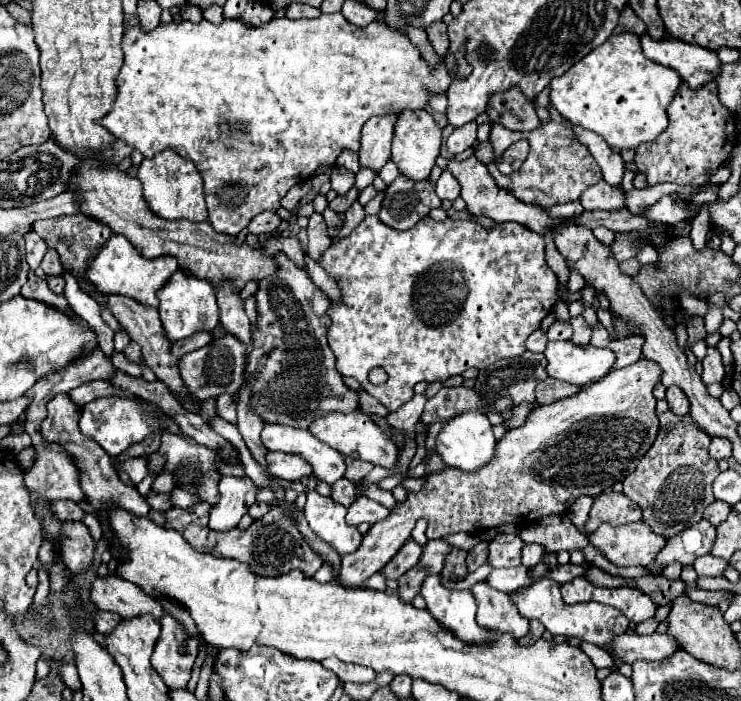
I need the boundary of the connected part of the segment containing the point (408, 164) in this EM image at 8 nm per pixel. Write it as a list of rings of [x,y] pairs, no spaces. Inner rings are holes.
[[[407,108],[399,114],[397,124],[395,124],[391,160],[397,164],[397,168],[403,176],[409,176],[411,180],[429,178],[429,172],[435,166],[435,158],[439,156],[439,148],[441,148],[441,128],[435,124],[433,116],[427,110],[409,110]]]

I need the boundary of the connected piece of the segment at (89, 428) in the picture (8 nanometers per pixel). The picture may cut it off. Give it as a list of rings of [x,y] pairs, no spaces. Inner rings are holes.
[[[103,396],[97,400],[91,400],[81,408],[79,418],[79,430],[83,436],[95,440],[109,456],[119,456],[133,444],[143,442],[147,436],[165,432],[167,422],[173,422],[173,418],[161,410],[157,404],[141,398],[125,398],[125,396]]]

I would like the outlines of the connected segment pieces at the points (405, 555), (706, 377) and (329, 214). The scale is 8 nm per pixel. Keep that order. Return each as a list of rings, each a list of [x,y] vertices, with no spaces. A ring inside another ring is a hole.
[[[409,538],[409,540],[401,546],[401,550],[389,560],[389,564],[387,564],[381,572],[383,572],[387,578],[397,580],[397,578],[401,578],[407,570],[411,570],[411,568],[419,562],[421,554],[423,554],[423,546],[421,546],[419,542],[415,542],[413,538]]]
[[[707,348],[707,356],[703,358],[703,374],[701,380],[705,384],[713,384],[713,382],[721,382],[723,380],[723,364],[721,364],[721,354],[717,348]]]
[[[327,206],[325,212],[323,212],[323,218],[325,218],[327,226],[329,226],[329,234],[331,234],[331,236],[337,236],[339,230],[341,230],[341,220],[339,220],[337,212],[333,212],[333,210]]]

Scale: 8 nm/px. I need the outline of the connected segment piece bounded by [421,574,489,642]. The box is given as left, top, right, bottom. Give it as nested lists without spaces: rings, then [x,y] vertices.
[[[427,576],[421,586],[421,596],[427,602],[427,610],[447,630],[451,630],[463,642],[489,640],[489,632],[475,622],[477,604],[469,590],[453,590],[443,586],[441,576]]]

